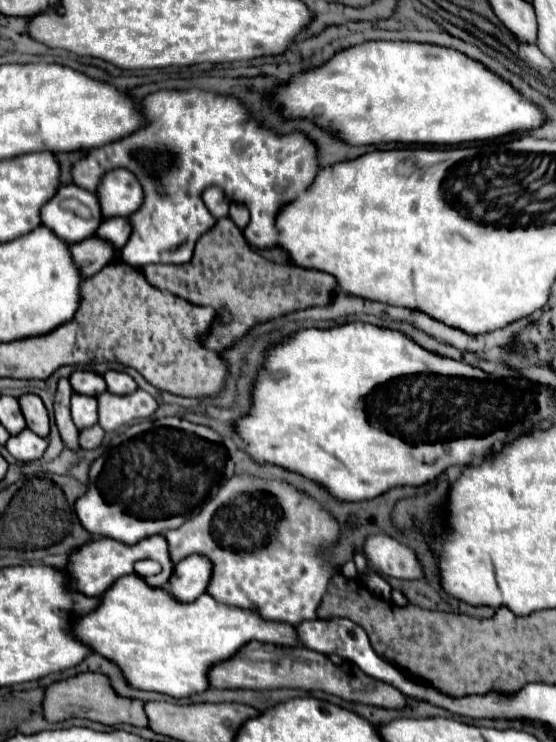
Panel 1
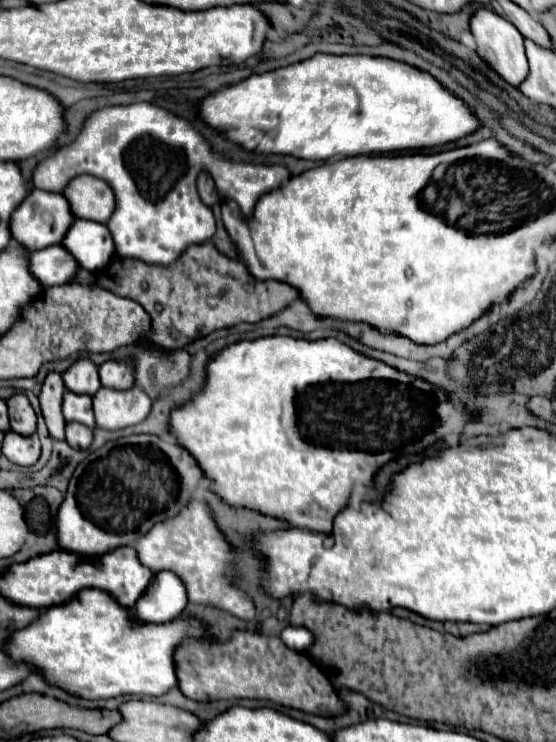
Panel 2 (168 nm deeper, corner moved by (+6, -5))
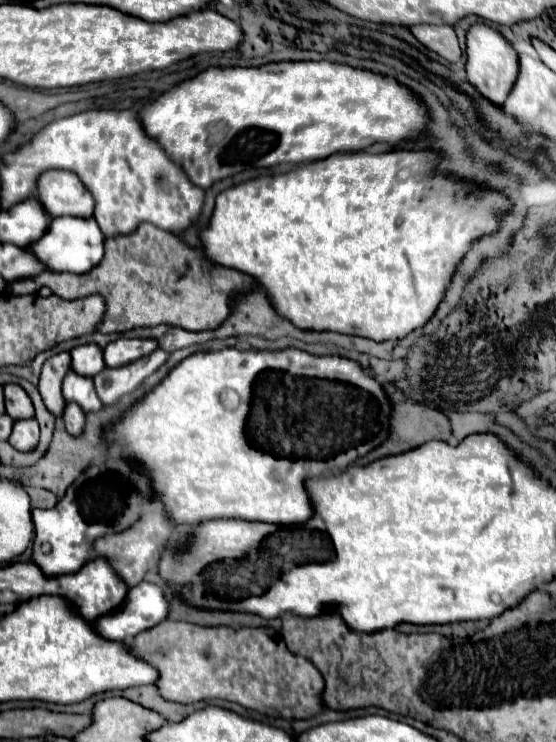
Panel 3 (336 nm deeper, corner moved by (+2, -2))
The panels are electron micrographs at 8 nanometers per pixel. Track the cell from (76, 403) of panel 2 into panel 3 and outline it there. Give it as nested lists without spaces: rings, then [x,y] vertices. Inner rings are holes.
[[[68,372],[66,382],[62,384],[62,396],[66,402],[76,402],[86,414],[100,412],[104,408],[94,392],[94,382],[74,372]]]

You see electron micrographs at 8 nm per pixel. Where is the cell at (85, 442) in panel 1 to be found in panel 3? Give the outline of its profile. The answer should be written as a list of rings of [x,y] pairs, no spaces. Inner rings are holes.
[[[66,404],[66,410],[64,410],[64,426],[66,430],[72,434],[72,436],[80,436],[82,430],[84,430],[84,424],[86,424],[86,416],[82,412],[82,408],[78,408],[78,404]]]

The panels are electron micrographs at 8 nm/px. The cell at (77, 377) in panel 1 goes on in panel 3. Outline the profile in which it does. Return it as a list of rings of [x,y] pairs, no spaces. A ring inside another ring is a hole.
[[[86,344],[86,346],[78,346],[74,350],[70,350],[72,356],[72,364],[70,368],[80,374],[80,376],[88,376],[94,378],[98,372],[104,370],[104,360],[102,360],[102,348],[96,344]]]

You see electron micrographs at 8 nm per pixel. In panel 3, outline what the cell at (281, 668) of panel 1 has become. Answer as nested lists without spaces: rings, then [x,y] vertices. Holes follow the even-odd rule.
[[[164,620],[162,624],[140,632],[134,640],[128,642],[132,652],[146,662],[154,664],[160,672],[160,680],[156,686],[166,700],[190,704],[200,700],[224,698],[230,702],[238,702],[246,708],[258,710],[268,716],[280,718],[312,718],[324,710],[322,692],[324,692],[324,678],[316,670],[314,664],[304,664],[302,656],[292,654],[282,638],[272,638],[266,628],[230,628],[230,626],[198,626],[188,622],[172,622]]]

